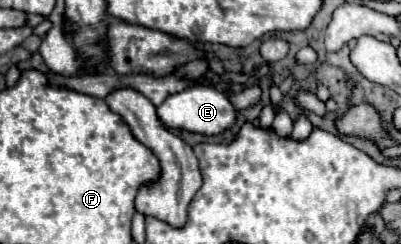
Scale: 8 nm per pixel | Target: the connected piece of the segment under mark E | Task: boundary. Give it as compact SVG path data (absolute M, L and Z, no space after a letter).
M196 85L196 87L182 91L182 93L170 95L158 107L158 117L170 129L184 129L190 133L200 133L200 135L212 137L212 135L220 135L220 133L228 131L236 123L236 109L228 101L228 97L224 93L220 93L216 87Z

